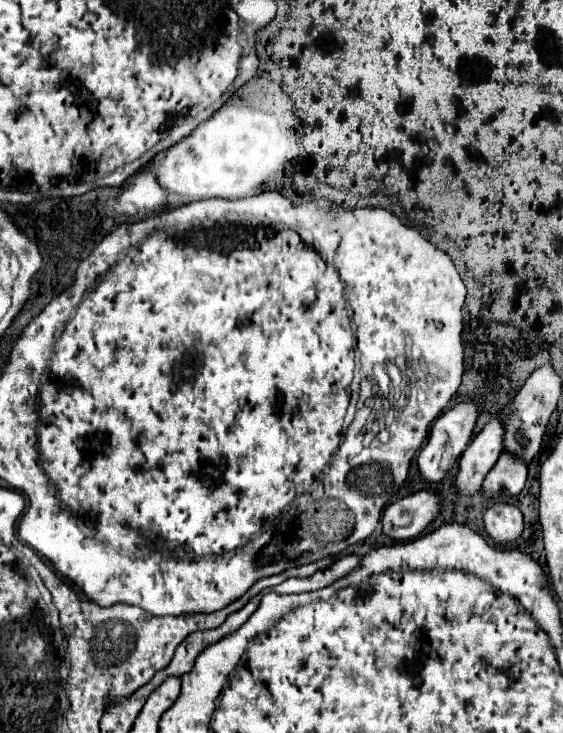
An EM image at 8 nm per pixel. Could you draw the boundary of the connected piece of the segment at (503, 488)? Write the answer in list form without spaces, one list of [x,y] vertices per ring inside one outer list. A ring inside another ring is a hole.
[[[503,452],[483,482],[483,496],[485,500],[493,500],[499,496],[513,498],[523,490],[525,480],[527,480],[525,464],[519,458],[507,456],[507,452]]]

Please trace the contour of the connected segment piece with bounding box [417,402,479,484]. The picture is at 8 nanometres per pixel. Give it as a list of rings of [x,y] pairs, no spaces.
[[[465,402],[465,404],[459,404],[451,410],[447,410],[445,414],[441,414],[435,420],[435,424],[431,428],[431,436],[427,438],[427,444],[425,444],[425,448],[421,450],[421,454],[417,458],[417,468],[419,468],[419,474],[425,482],[429,482],[429,484],[441,482],[445,478],[445,474],[457,464],[459,456],[463,454],[463,450],[471,442],[471,434],[473,434],[477,416],[479,416],[477,404],[475,402]]]

